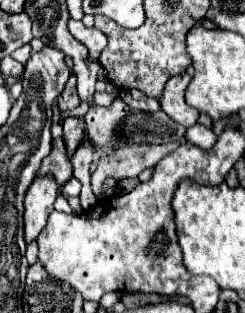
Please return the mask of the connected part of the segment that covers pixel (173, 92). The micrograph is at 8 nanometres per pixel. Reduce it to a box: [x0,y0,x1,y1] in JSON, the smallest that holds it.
[160,74,198,126]

